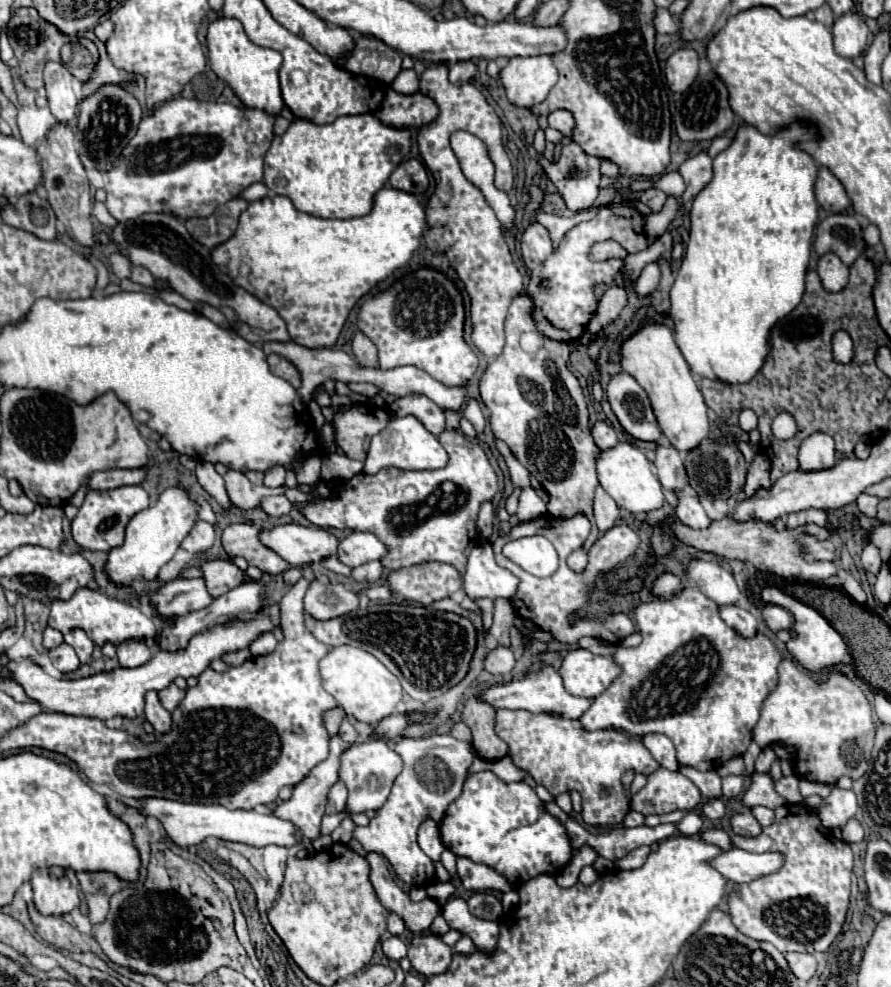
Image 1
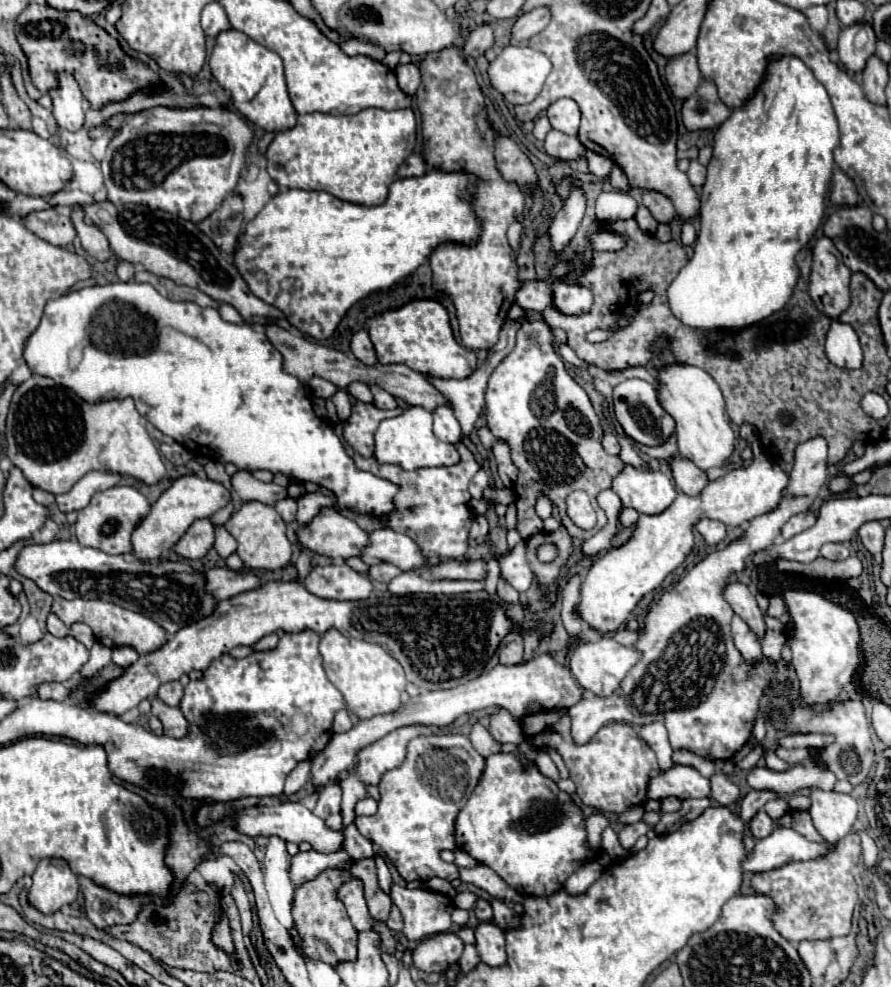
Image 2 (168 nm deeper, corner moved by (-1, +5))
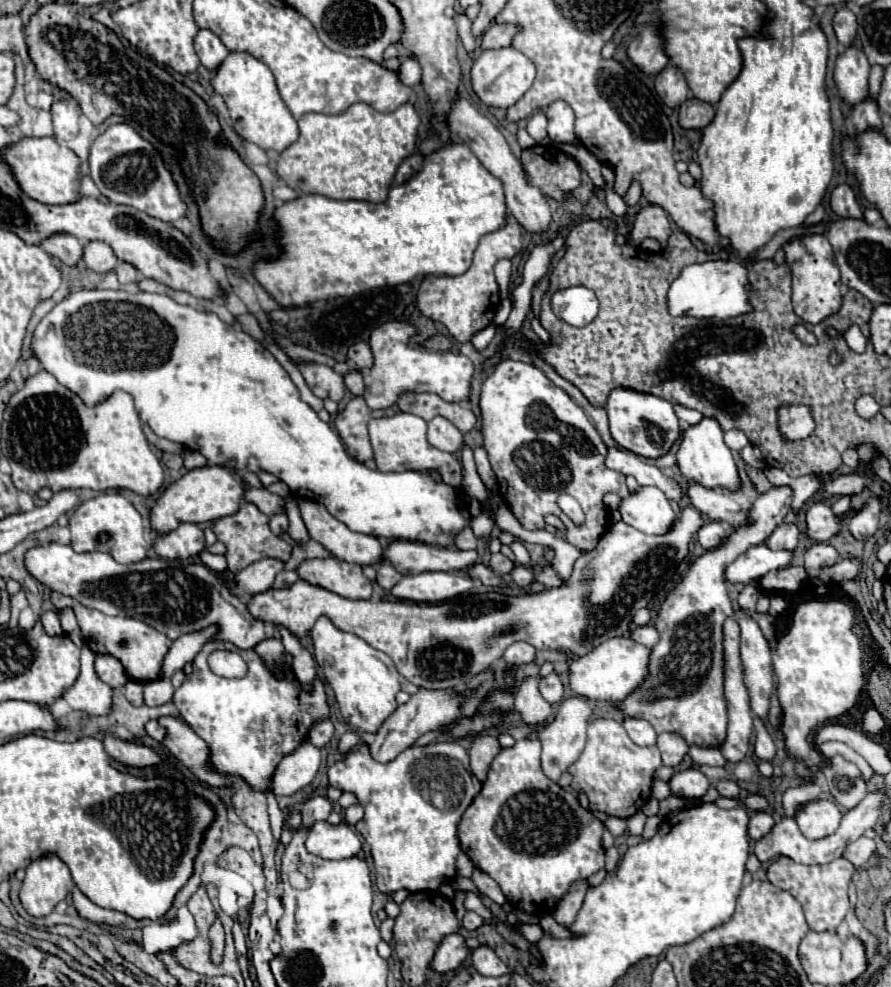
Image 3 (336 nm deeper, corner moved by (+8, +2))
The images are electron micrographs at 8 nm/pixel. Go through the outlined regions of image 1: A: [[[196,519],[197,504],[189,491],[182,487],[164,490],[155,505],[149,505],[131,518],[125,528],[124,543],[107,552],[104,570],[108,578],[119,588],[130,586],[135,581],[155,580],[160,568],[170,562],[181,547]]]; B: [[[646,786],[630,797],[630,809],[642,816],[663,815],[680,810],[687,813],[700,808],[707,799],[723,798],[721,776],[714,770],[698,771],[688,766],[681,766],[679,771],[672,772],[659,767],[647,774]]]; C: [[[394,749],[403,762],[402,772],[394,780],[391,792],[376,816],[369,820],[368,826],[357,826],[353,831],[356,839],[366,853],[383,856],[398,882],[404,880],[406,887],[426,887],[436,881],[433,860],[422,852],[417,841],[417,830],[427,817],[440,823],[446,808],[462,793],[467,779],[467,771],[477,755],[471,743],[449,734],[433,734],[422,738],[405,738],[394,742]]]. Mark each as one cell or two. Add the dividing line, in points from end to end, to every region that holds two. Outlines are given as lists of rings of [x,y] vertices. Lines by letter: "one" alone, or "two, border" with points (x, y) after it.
A: one
B: two, border (679, 771), (695, 786), (704, 799)
C: one

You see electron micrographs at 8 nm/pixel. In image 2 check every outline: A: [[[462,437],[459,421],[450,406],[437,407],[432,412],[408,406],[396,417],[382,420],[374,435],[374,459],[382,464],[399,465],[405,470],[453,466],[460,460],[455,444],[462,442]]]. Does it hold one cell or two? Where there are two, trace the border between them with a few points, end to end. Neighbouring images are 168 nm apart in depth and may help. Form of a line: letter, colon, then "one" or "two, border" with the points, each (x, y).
A: two, border (432, 412), (432, 432), (444, 442), (454, 444)

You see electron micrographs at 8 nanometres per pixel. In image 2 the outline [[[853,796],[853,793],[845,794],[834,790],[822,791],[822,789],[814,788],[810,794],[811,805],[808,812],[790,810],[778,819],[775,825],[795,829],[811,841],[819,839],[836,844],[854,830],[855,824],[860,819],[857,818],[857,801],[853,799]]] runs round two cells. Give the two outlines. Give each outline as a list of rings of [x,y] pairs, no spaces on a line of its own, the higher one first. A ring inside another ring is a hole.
[[[814,788],[811,791],[808,812],[821,840],[836,844],[854,830],[860,818],[857,818],[857,801],[853,796],[853,793],[845,794],[834,790]]]
[[[790,810],[781,819],[778,819],[775,825],[795,829],[800,835],[804,835],[806,839],[811,841],[815,839],[821,840],[821,835],[814,827],[811,815],[806,811]]]

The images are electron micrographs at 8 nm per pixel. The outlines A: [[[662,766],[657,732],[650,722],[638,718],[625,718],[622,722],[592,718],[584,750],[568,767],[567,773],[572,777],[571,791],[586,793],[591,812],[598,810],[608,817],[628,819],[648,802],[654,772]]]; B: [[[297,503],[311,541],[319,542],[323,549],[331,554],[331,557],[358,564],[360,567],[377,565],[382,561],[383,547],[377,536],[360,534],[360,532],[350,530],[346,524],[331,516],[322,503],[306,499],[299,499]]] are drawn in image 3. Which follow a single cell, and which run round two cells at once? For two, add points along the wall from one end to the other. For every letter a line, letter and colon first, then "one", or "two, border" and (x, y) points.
A: two, border (622, 722), (625, 732), (636, 744), (641, 746), (656, 745)
B: one

